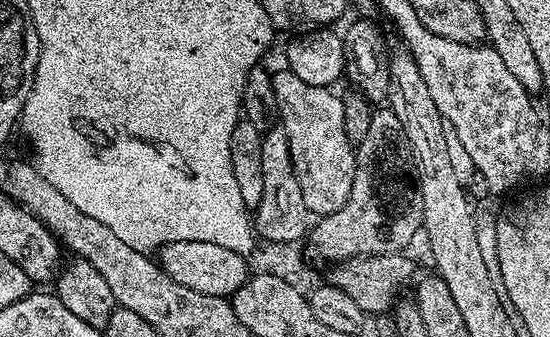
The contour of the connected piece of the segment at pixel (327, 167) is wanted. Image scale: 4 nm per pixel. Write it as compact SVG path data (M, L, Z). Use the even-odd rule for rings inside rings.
M287 70L277 71L272 81L278 120L290 138L292 165L298 186L302 186L302 199L313 217L337 212L350 198L356 169L356 150L347 140L341 97L332 88L310 86L310 82L302 82L298 74Z

